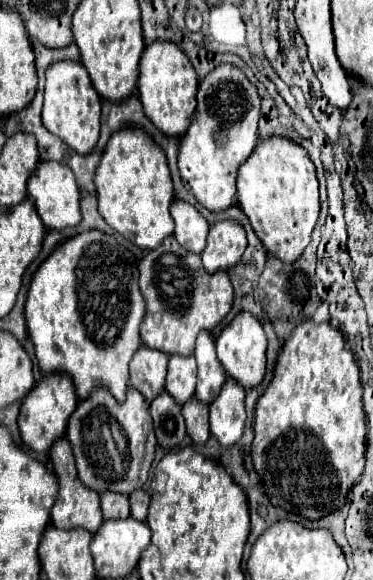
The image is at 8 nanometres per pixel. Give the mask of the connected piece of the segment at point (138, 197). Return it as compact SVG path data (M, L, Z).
M125 126L111 134L95 172L99 214L121 236L143 250L157 248L163 238L173 234L169 206L173 202L173 184L167 168L167 156L143 128Z

